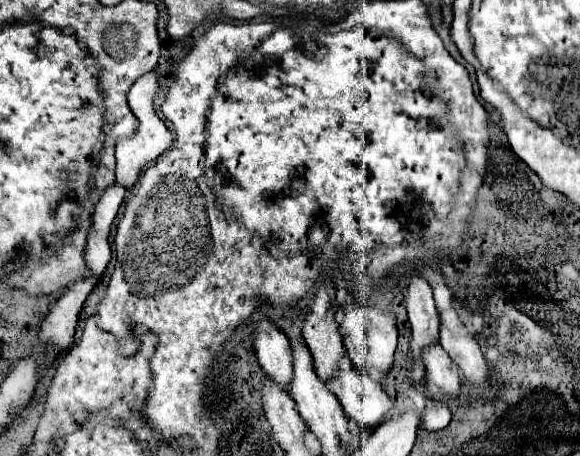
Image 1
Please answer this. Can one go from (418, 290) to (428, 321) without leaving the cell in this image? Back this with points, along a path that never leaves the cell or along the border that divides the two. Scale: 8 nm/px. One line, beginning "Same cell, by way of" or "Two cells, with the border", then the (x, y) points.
Same cell, by way of (422, 317)

